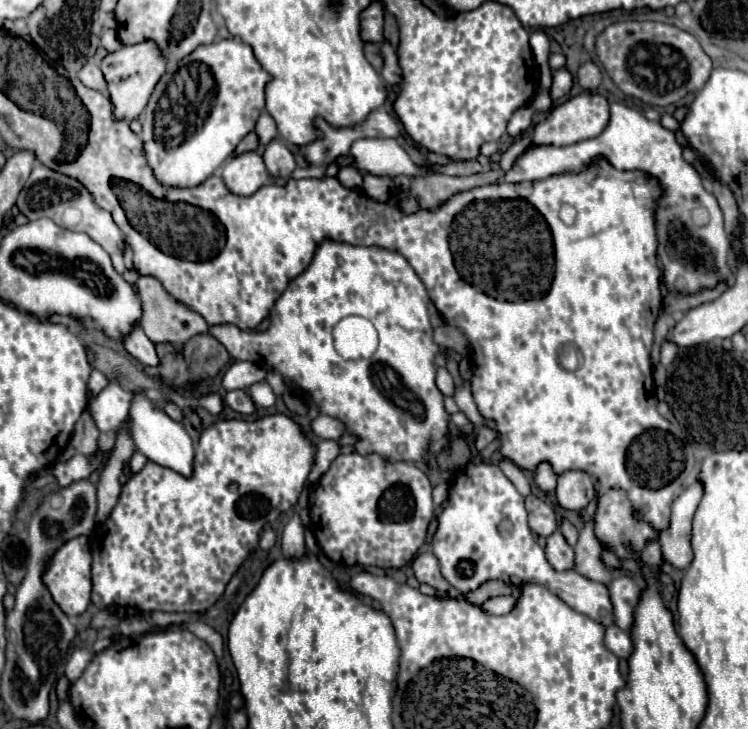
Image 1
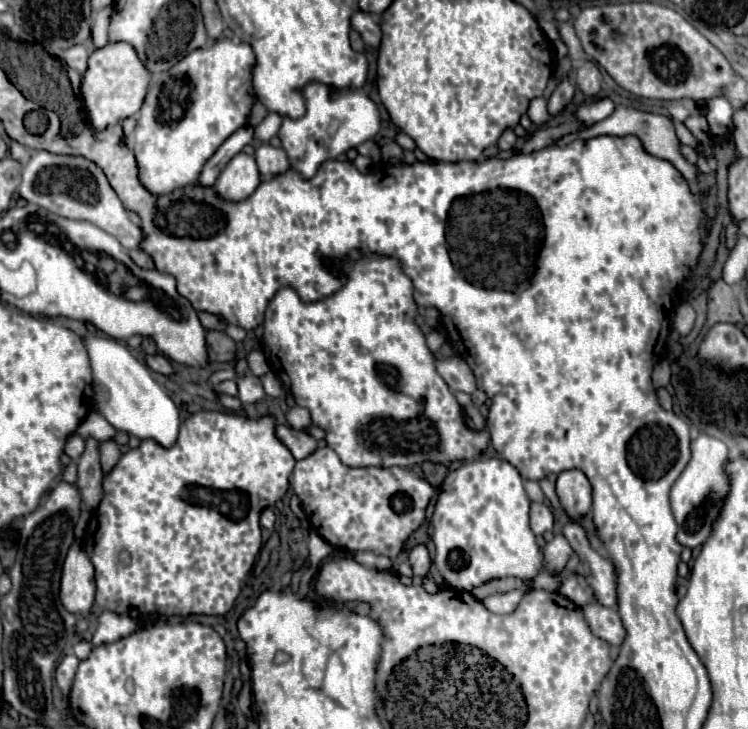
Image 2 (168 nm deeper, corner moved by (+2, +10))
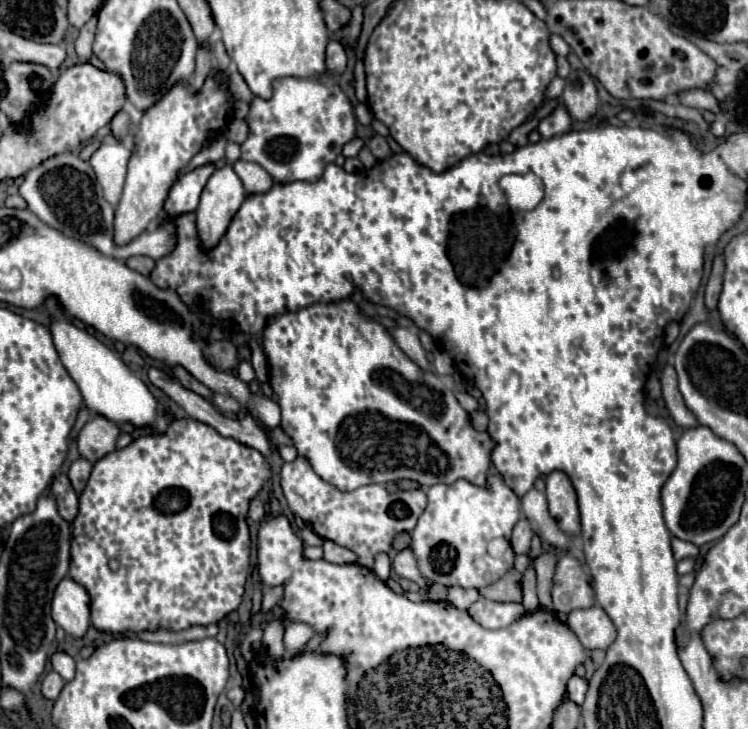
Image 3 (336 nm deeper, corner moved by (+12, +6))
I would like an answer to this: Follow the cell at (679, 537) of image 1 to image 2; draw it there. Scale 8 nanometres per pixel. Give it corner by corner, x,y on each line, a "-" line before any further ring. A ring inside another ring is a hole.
706,433
698,435
692,441
690,449
692,459
670,489
670,505
674,519
678,523
678,541
684,547
696,549
710,537
712,525
720,517
722,503
730,493
730,477
726,475
726,463
730,461
730,457
728,457
728,445

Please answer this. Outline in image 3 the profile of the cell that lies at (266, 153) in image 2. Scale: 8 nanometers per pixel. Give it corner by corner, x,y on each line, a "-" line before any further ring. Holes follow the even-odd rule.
238,159
232,167
238,173
238,177
242,179
242,183
244,183
244,187
246,187
248,193
264,193
274,183
272,177
268,177
268,171
260,169
260,165
256,165
252,161

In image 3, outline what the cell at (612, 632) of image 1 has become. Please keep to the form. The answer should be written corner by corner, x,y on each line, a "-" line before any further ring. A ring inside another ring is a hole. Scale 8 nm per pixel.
600,605
570,611
568,627
576,633
580,643
590,651
608,649
616,639
616,629

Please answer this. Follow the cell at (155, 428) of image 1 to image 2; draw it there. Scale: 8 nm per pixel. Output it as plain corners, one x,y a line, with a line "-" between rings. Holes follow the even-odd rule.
88,335
82,337
82,343
90,359
98,413
118,431
126,431
138,439
154,439
166,447
174,445
180,429
180,415
174,401
154,381
148,367
140,363
125,344
108,336

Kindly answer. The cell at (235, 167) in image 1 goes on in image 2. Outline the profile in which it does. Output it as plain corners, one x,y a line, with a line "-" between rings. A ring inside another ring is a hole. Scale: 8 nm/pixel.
238,153
220,173
218,181
214,183
214,191
224,201
238,203
250,197
258,185
260,185
260,173
254,157
246,153

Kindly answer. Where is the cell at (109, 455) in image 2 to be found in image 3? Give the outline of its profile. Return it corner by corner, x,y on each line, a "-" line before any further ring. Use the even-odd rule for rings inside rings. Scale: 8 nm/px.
94,417
78,433
78,439
76,439
78,453
84,459
96,463
106,453
116,449
118,435
120,435
120,431
118,431
116,423
112,423
112,421
104,419
104,417

